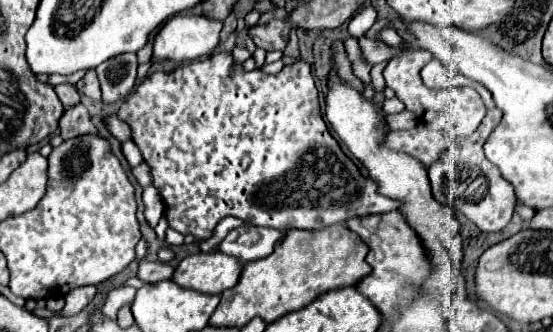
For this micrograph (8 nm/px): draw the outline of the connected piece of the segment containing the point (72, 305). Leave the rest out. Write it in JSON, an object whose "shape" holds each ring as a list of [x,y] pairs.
{"shape":[[[82,286],[82,288],[74,288],[64,300],[66,300],[66,306],[62,310],[62,316],[74,316],[78,314],[80,310],[84,310],[90,300],[96,296],[96,286]]]}

